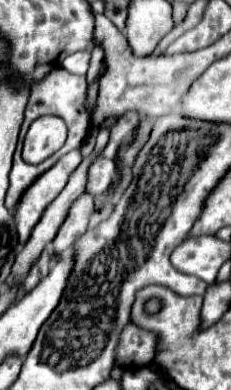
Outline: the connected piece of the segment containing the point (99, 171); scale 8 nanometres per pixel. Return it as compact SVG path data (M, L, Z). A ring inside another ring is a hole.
M97 158L91 168L89 168L89 182L87 182L87 192L89 194L103 194L107 186L111 184L115 176L115 162L107 158Z

